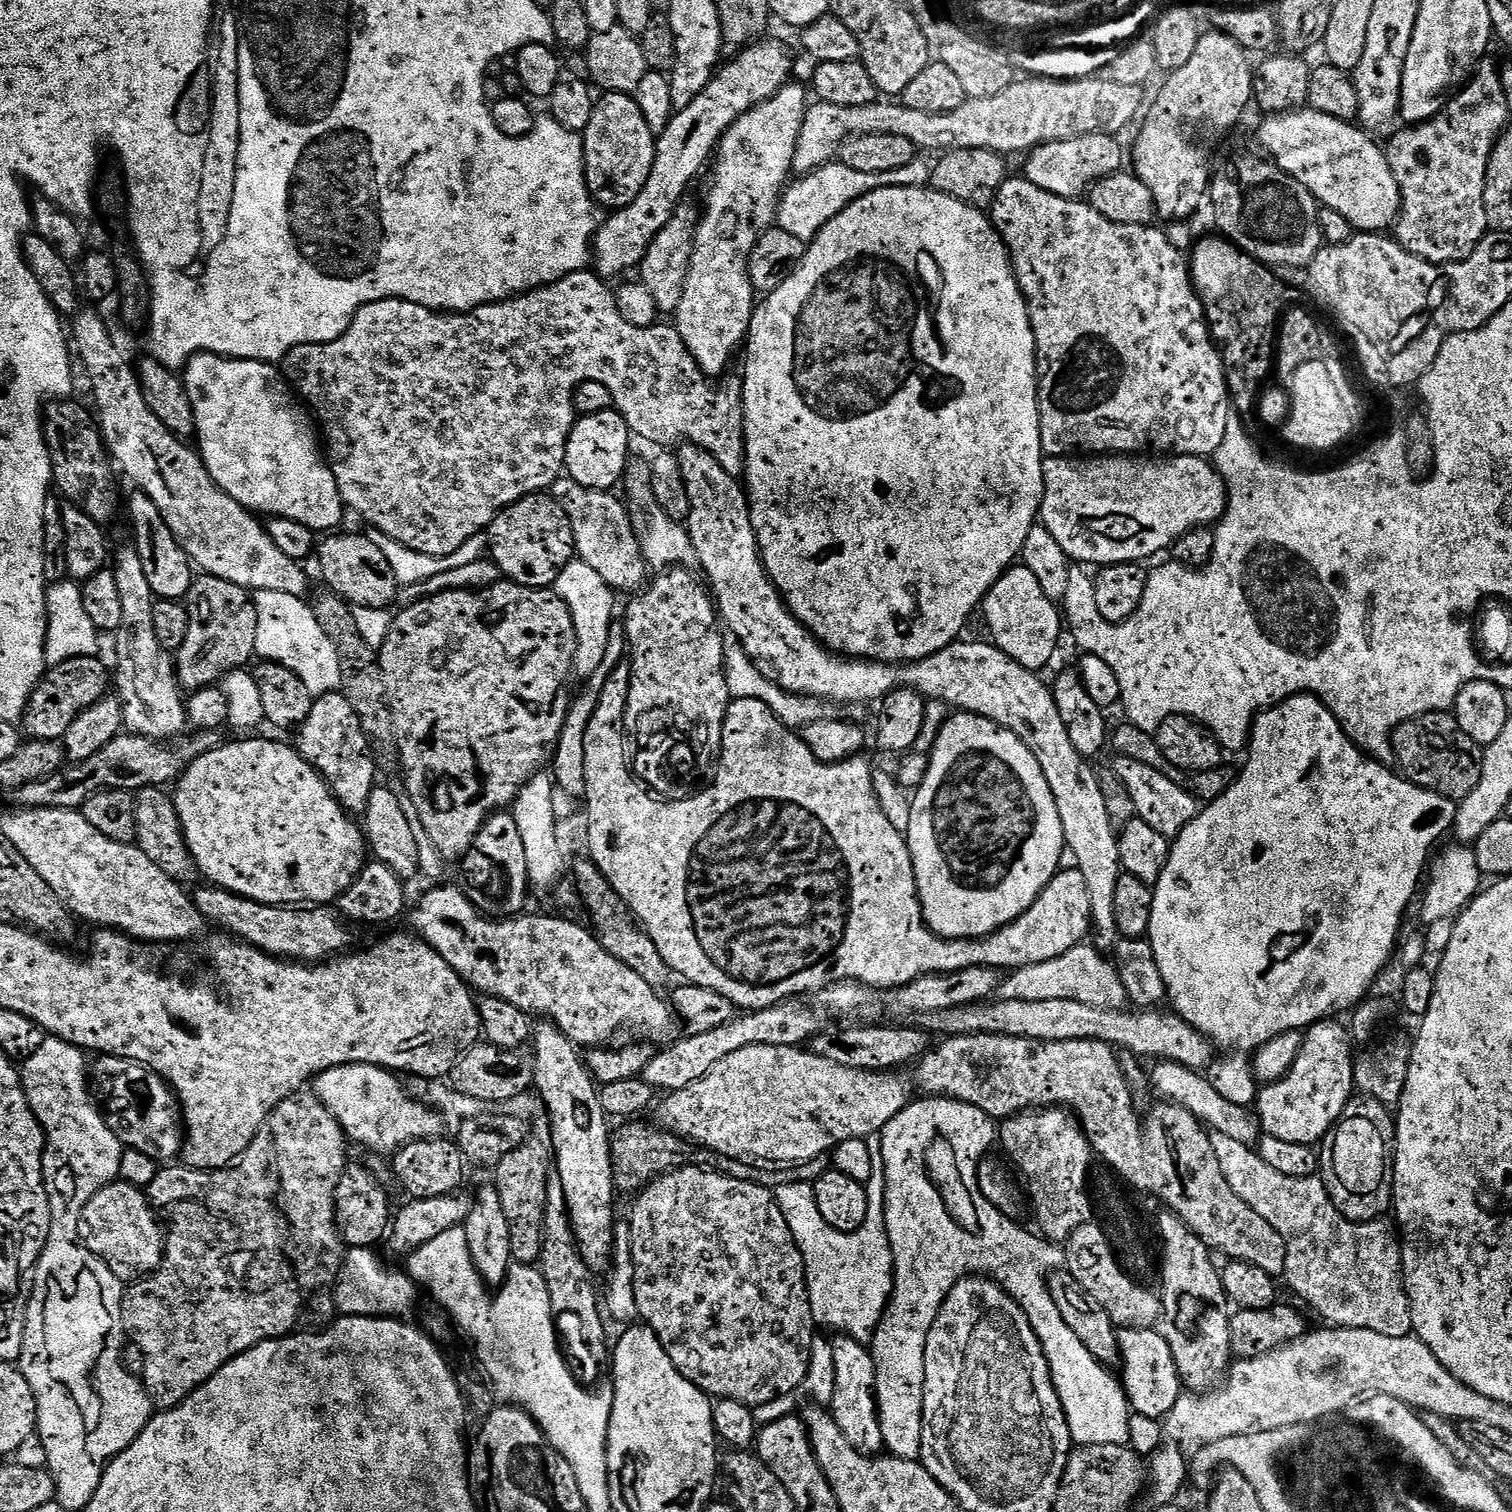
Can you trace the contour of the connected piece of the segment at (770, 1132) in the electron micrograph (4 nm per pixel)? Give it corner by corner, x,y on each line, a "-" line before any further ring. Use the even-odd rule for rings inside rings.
750,1045
744,1047
732,1054
728,1054
722,1058
720,1062
716,1062
710,1068
708,1074
702,1079
694,1082
694,1084
680,1090
671,1091
666,1100
657,1105
659,1125
669,1132
682,1136
685,1139
707,1148
715,1155
732,1157
735,1160
747,1159
752,1162
761,1162
764,1164
775,1164
778,1166
788,1166
793,1163
804,1163
812,1160
814,1157
825,1155
832,1149
844,1141
855,1139
869,1139
871,1135
881,1133
883,1128
887,1126
910,1102
910,1095
904,1088
903,1082
896,1076
895,1073
885,1071
848,1069
833,1059
828,1059
820,1053
803,1048
803,1047
778,1047
774,1045

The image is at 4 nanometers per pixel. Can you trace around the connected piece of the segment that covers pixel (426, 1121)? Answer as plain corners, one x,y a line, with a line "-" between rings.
343,1064
315,1077
314,1093
353,1141
356,1139
360,1144
368,1144
372,1140
374,1151
395,1154
405,1144
439,1137
446,1123
439,1111
433,1110
427,1103
419,1104
400,1085
400,1080
397,1073
376,1064

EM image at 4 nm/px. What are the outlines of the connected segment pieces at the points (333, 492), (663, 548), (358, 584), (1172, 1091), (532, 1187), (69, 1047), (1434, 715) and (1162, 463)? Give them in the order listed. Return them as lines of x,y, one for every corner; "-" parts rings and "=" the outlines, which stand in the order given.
202,352
188,361
182,379
196,418
200,440
198,455
213,482
222,491
253,514
265,512
268,518
281,516
305,524
320,534
339,529
336,527
346,513
346,505
322,451
322,436
317,421
298,399
292,385
275,363
233,360
215,356
213,352
=
633,459
629,463
622,481
622,488
628,491
629,497
627,496
626,504
630,509
632,525
640,540
640,548
644,551
644,558
648,561
649,569
671,570
691,565
690,562
695,561
697,557
688,529
683,523
678,522
677,517
665,512
658,498
654,498
652,465
647,459
=
340,534
325,535
318,544
320,572
324,575
325,582
328,583
327,587
357,609
390,607
396,600
398,583
385,554
382,554
382,550
374,546
365,534
336,535
=
1161,1059
1153,1064
1156,1065
1151,1066
1150,1077
1157,1097
1160,1095
1164,1100
1173,1100
1174,1103
1181,1104
1188,1111
1189,1117
1196,1117
1200,1120
1201,1125
1207,1126
1212,1132
1221,1132
1234,1138
1234,1142
1252,1146
1261,1139
1262,1129
1259,1115
1243,1104
1235,1104
1222,1098
1222,1094
1218,1094
1218,1090
1214,1090
1211,1079
1207,1075
1176,1064
1173,1060
=
535,1138
529,1139
523,1144
519,1144
517,1148
511,1152
505,1152
499,1157
496,1168
496,1177
494,1183
500,1190
502,1204
506,1210
506,1218
512,1227
512,1239
514,1241
514,1256
519,1263
527,1265
535,1265
541,1259
544,1250
544,1214
548,1209
548,1197
550,1189
548,1183
554,1180
554,1153
551,1143
=
55,1038
45,1039
43,1046
31,1058
23,1061
19,1069
24,1085
24,1093
30,1102
32,1112
41,1126
44,1127
44,1185
48,1191
48,1201
53,1214
53,1223
60,1226
64,1216
79,1217
84,1209
84,1200
80,1196
80,1178
88,1178
91,1195
101,1192
108,1184
113,1183
120,1175
120,1159
124,1148
120,1140
110,1130
107,1119
96,1109
92,1096
88,1093
90,1084
90,1060
75,1044
67,1044
65,1040
=
1447,711
1427,712
1400,725
1394,733
1394,752
1398,760
1400,756
1399,771
1415,787
1444,796
1449,802
1466,799
1482,778
1484,753
1481,745
1475,744
1470,734
1461,730
1455,715
=
1092,454
1087,458
1050,456
1044,462
1044,501
1039,519
1054,534
1069,561
1080,566
1145,562
1163,548
1171,549
1193,528
1215,525
1227,507
1228,489
1223,478
1207,459
1199,456
1141,458
1136,454

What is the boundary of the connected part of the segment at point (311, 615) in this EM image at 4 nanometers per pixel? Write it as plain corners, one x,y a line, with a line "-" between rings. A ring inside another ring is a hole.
258,592
254,599
258,614
256,656
264,662
284,664
291,672
300,673
307,688
319,689
324,680
324,668
312,659
317,656
322,663
333,665
338,658
338,650
332,645
328,631
318,622
313,605
307,599
281,592
-
300,656
308,660
300,660

